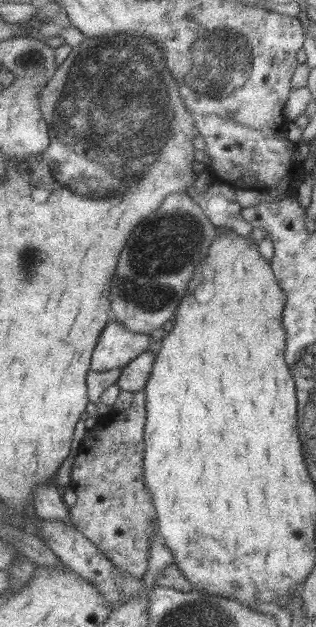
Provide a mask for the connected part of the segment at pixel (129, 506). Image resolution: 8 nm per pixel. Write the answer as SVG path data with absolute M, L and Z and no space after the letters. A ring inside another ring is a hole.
M143 390L134 393L131 406L117 412L106 428L89 429L81 442L71 470L71 484L77 494L74 506L69 507L73 525L92 541L111 560L121 574L142 579L148 568L151 538L158 534L156 511L152 493L144 482L143 460L145 452L146 399Z

